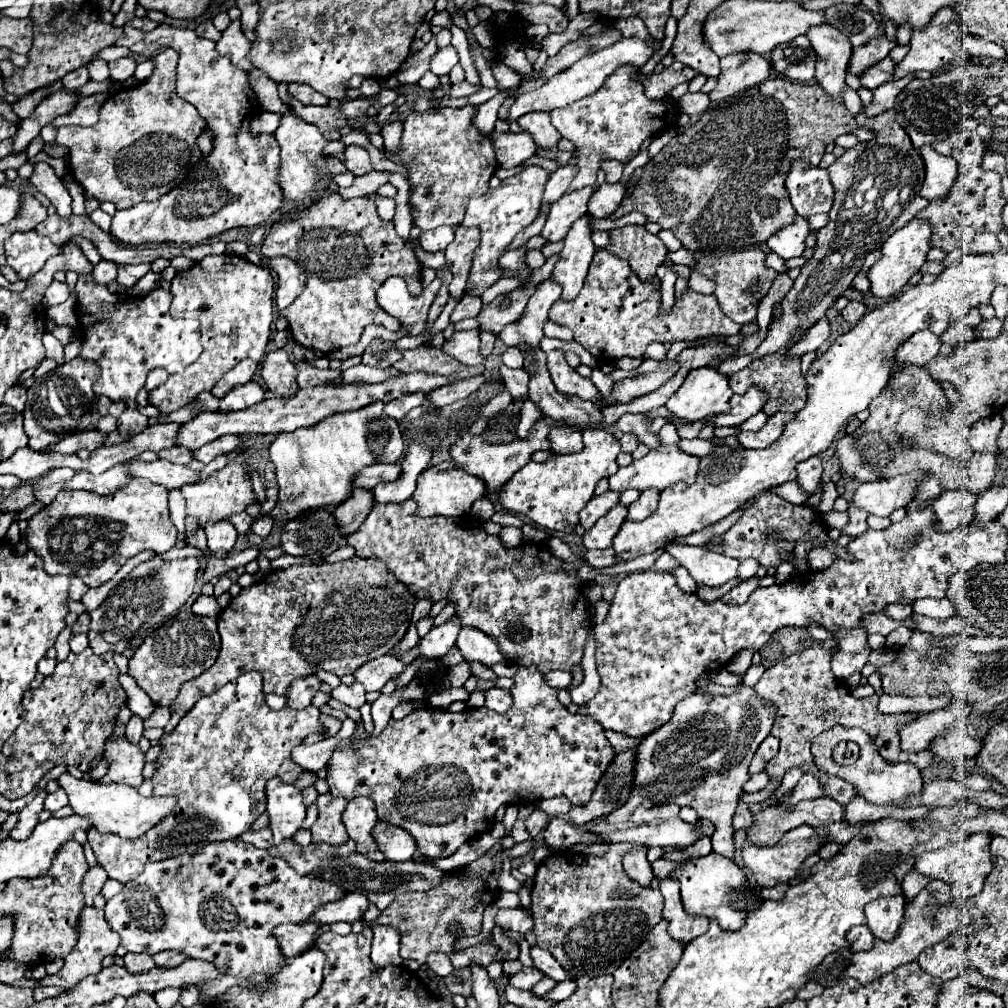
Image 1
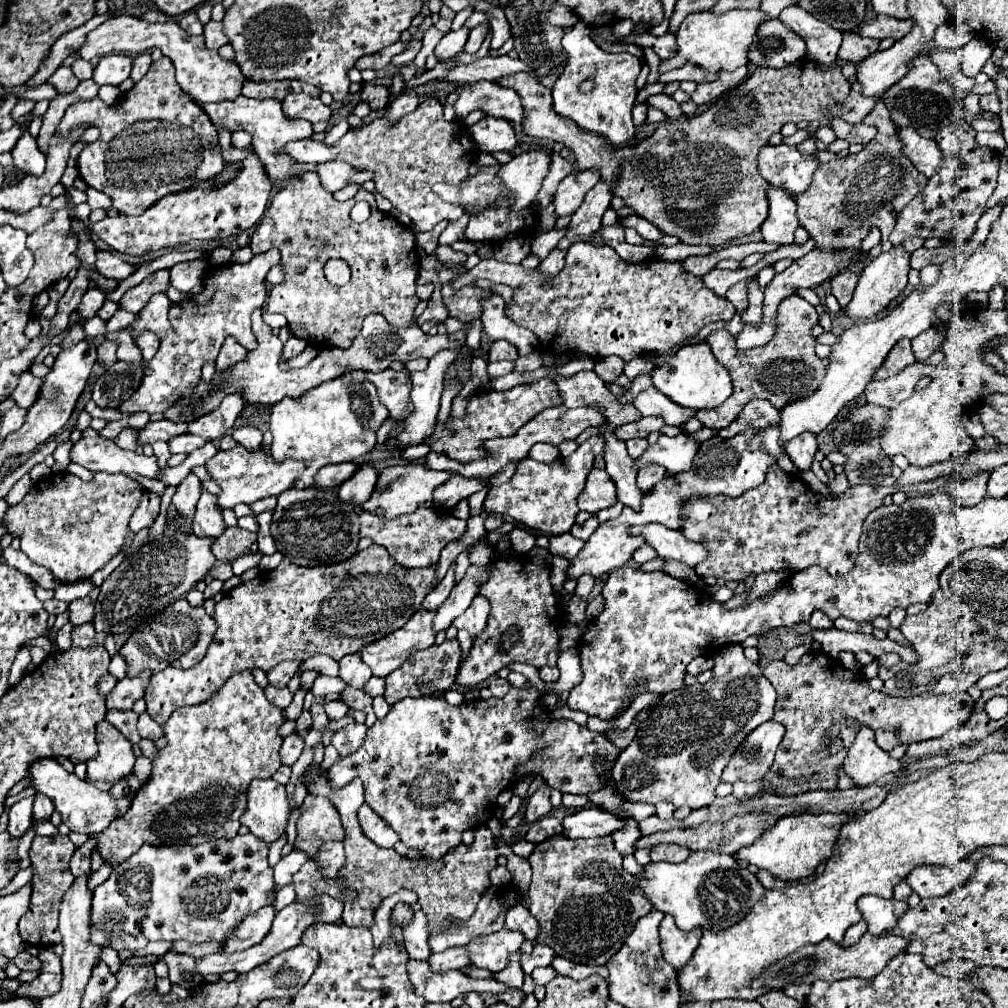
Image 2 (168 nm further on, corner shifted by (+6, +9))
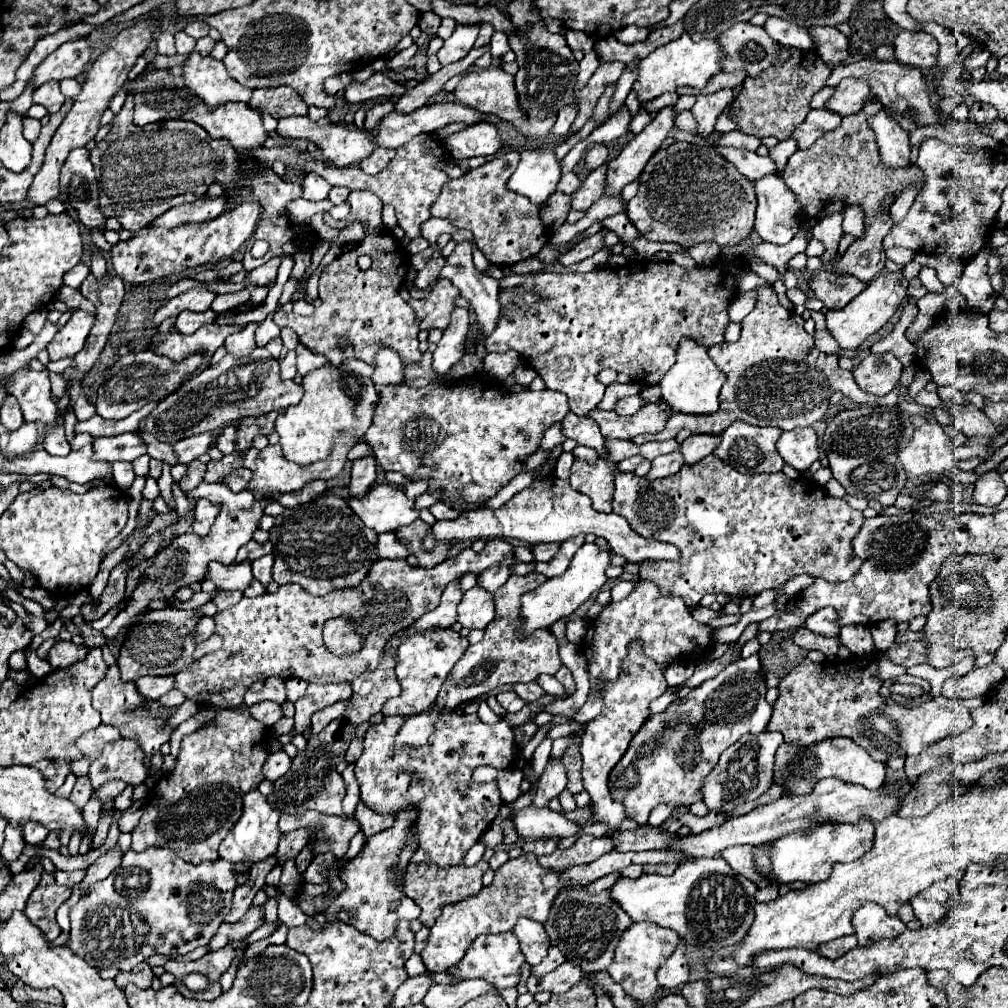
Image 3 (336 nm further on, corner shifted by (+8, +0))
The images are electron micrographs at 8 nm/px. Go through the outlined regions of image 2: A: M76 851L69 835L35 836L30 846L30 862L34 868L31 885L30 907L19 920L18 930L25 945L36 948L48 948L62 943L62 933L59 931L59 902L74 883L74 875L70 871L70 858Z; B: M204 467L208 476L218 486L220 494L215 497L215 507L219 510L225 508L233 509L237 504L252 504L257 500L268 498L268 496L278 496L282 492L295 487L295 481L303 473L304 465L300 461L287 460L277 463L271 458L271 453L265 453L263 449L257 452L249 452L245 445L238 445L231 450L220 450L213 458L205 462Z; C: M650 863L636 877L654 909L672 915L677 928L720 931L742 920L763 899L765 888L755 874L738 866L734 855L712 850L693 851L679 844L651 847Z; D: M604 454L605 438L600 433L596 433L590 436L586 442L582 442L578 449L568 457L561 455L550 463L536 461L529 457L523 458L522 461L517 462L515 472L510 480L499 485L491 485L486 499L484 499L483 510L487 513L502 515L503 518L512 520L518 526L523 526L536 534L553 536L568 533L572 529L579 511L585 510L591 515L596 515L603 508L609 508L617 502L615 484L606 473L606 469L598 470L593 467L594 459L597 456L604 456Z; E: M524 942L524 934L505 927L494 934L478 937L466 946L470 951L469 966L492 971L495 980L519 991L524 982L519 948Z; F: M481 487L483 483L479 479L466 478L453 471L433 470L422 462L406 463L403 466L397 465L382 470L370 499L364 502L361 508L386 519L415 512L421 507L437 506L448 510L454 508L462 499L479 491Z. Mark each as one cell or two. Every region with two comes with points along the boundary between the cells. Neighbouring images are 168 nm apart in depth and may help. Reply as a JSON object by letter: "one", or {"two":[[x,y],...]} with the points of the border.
{"A":"one","B":"one","C":{"two":[[692,850],[685,859],[679,862],[651,862]]},"D":{"two":[[593,467],[588,472],[585,484],[577,495],[576,504],[579,510]]},"E":{"two":[[519,949],[512,952],[508,956],[505,966],[495,973]]},"F":{"two":[[457,476],[452,477],[434,491],[433,505]]}}

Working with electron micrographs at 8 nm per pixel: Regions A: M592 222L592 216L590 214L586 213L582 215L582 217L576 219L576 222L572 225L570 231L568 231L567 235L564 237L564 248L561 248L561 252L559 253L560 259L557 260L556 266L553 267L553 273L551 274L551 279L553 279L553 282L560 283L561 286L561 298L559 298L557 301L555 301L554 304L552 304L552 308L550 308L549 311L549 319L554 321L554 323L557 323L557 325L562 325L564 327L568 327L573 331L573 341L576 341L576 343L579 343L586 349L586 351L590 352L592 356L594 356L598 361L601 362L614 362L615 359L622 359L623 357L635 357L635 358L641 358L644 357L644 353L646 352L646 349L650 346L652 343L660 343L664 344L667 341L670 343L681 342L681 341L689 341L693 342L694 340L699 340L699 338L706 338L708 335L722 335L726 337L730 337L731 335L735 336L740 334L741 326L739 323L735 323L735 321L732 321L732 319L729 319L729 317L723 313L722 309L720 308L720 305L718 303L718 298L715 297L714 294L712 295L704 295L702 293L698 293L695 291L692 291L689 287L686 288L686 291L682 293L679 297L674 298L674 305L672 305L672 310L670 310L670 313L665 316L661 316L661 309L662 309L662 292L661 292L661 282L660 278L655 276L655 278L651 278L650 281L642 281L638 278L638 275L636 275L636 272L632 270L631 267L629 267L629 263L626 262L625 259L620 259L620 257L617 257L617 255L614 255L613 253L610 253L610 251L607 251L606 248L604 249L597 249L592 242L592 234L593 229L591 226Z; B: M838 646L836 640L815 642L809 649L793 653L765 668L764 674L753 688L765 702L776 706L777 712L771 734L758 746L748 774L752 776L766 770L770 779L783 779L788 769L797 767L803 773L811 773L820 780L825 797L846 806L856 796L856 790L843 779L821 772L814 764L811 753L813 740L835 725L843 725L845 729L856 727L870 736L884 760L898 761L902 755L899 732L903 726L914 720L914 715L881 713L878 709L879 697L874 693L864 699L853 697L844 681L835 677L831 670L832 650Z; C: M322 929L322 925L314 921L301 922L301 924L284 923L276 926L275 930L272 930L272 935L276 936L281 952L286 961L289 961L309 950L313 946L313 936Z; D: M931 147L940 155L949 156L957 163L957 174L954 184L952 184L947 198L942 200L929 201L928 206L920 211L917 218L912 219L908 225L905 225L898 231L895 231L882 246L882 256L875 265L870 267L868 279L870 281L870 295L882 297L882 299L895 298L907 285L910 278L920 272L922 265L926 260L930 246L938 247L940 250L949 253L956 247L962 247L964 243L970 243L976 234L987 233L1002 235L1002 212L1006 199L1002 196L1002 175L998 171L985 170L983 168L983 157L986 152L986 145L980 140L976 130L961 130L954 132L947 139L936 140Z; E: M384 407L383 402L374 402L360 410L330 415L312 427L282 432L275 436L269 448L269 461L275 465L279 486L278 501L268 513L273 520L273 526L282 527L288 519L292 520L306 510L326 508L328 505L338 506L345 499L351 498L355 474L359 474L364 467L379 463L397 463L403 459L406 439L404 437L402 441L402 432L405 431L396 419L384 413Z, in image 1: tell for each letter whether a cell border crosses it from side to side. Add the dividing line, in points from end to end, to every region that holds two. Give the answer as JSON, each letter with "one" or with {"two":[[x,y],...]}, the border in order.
{"A":{"two":[[597,249],[591,258],[583,283],[579,288],[579,293],[570,301],[561,298]]},"B":{"two":[[771,735],[778,740],[778,751],[766,764],[765,769]]},"C":"one","D":{"two":[[917,218],[920,217],[929,226],[931,231],[929,243],[931,245]]},"E":"one"}

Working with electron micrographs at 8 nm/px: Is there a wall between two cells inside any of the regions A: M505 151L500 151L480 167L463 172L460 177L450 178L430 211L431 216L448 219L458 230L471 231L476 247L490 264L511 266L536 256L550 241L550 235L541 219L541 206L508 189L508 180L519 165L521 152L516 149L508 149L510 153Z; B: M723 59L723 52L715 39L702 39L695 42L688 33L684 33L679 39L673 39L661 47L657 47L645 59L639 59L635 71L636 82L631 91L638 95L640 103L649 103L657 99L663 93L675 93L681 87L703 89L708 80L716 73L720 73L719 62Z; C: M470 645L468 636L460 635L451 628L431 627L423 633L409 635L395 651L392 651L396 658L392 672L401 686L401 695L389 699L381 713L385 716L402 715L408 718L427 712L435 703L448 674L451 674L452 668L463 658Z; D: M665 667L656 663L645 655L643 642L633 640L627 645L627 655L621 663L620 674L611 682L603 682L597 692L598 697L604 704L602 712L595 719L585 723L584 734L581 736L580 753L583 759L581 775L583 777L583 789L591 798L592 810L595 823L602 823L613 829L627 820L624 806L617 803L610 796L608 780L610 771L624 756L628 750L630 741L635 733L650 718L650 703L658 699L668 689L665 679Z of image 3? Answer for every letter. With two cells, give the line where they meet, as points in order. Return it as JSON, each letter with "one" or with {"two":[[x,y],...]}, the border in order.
{"A":"one","B":"one","C":"one","D":"one"}

